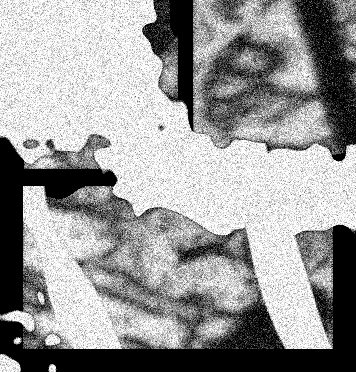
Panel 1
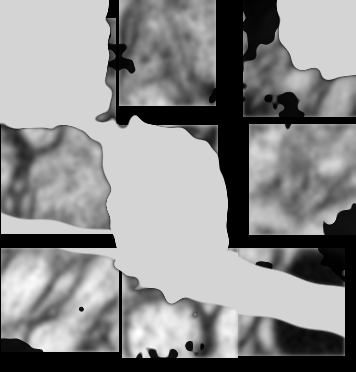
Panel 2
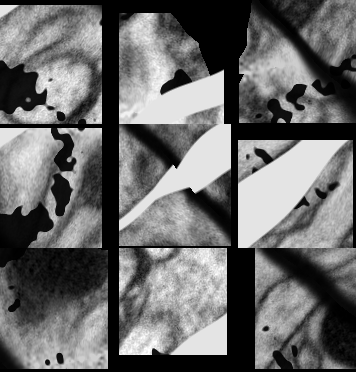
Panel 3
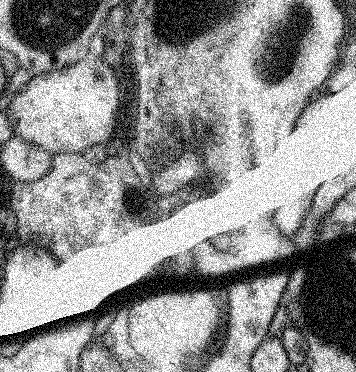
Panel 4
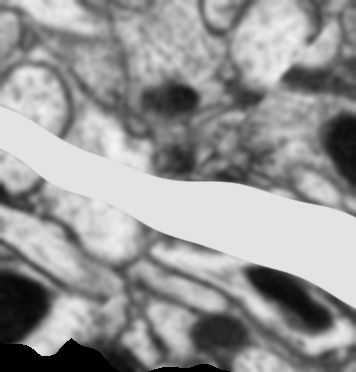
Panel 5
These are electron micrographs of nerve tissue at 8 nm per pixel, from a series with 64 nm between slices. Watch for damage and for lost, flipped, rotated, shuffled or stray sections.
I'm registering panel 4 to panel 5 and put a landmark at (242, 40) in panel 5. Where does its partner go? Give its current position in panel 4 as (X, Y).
(60, 140)

